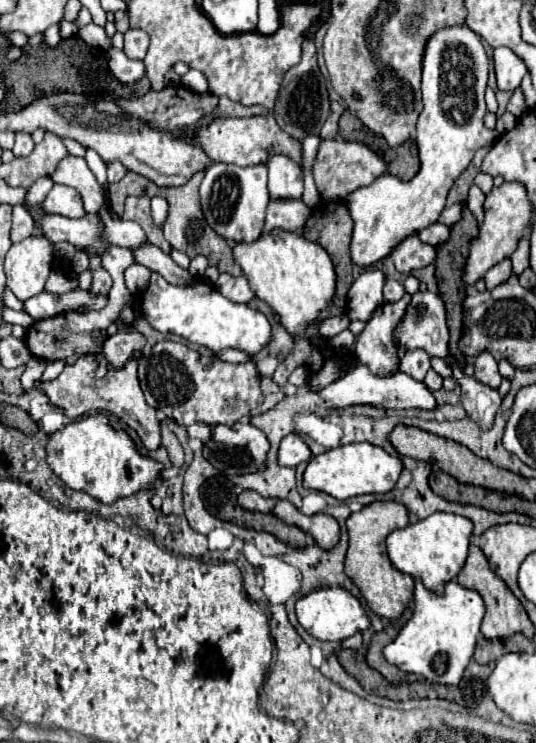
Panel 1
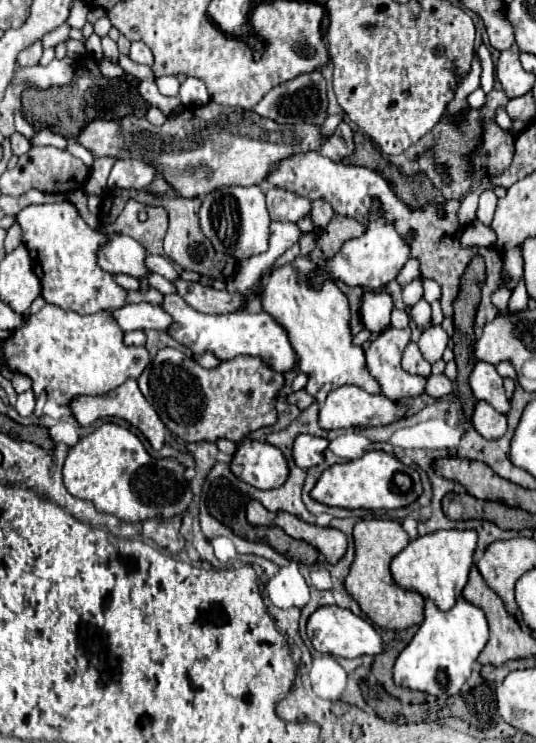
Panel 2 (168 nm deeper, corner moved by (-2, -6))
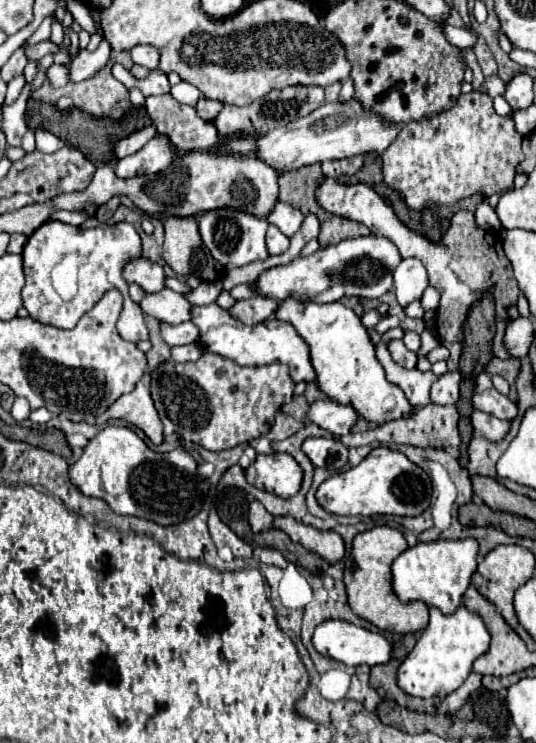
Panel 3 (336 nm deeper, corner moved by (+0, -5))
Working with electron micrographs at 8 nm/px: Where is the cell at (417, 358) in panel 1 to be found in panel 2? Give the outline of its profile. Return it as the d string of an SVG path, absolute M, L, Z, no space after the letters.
M408 343L408 347L404 349L404 357L402 357L402 367L412 373L412 375L422 375L428 377L432 365L422 357L420 349L416 343Z

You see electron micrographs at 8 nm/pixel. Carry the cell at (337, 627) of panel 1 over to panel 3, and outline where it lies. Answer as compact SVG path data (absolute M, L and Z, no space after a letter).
M326 620L322 622L316 632L314 632L314 648L322 654L322 656L328 656L328 658L334 658L346 666L376 666L376 664L386 664L392 656L392 646L390 642L378 634L378 632L370 632L366 628L358 628L350 622L344 622L344 620Z

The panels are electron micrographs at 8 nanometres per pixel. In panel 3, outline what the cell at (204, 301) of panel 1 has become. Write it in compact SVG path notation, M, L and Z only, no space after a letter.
M218 304L194 306L192 322L200 328L200 346L206 352L220 354L242 366L264 366L264 364L272 364L272 362L282 362L290 368L290 376L294 382L316 382L316 372L310 364L308 344L304 342L304 338L296 332L296 328L290 322L266 320L262 324L248 326L248 324L232 318Z

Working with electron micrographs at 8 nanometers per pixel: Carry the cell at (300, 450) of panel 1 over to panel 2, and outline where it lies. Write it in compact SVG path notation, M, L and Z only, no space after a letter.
M298 435L292 447L292 457L294 463L300 469L310 469L324 459L324 449L328 447L328 439L314 437L314 435Z

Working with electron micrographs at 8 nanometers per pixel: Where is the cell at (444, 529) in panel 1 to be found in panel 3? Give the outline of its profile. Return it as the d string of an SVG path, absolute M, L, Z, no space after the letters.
M474 538L420 542L408 548L392 564L392 586L402 602L422 600L426 606L436 606L442 614L454 614L462 606L462 596L470 586L470 578L478 566L478 546Z

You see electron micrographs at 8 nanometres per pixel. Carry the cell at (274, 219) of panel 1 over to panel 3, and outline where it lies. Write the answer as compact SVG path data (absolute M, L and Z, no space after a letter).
M268 226L268 232L266 232L266 248L268 248L268 254L270 256L278 256L278 254L284 254L288 250L288 236L284 236L280 230L276 230L276 226Z

